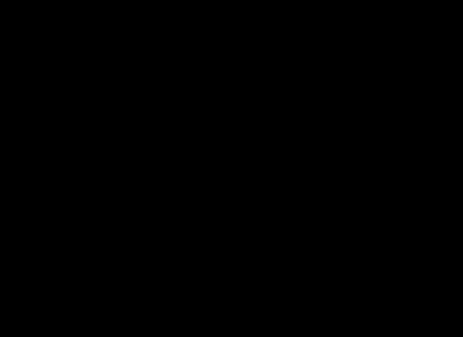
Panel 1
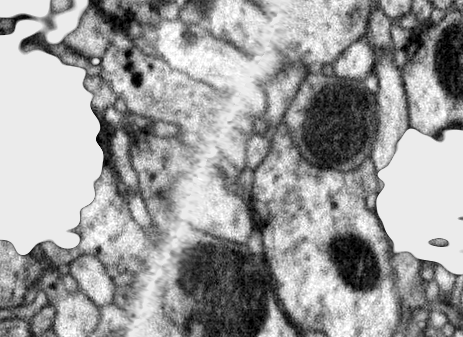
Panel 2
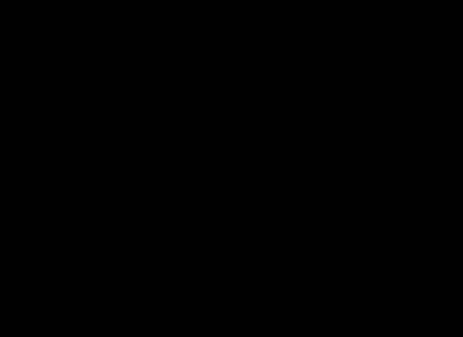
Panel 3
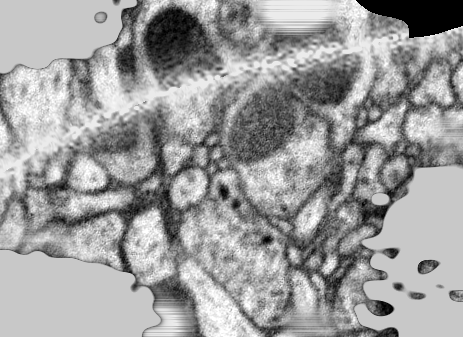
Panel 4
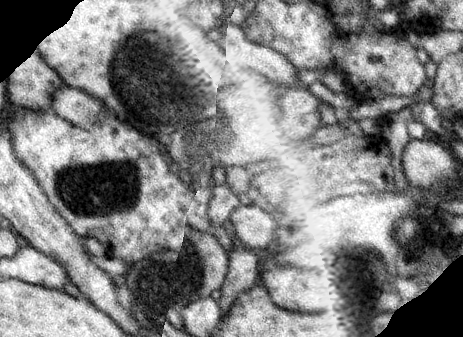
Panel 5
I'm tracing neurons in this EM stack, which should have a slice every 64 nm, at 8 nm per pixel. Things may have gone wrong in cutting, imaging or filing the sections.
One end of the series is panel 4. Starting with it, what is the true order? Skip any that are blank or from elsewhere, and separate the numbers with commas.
4, 5, 2

